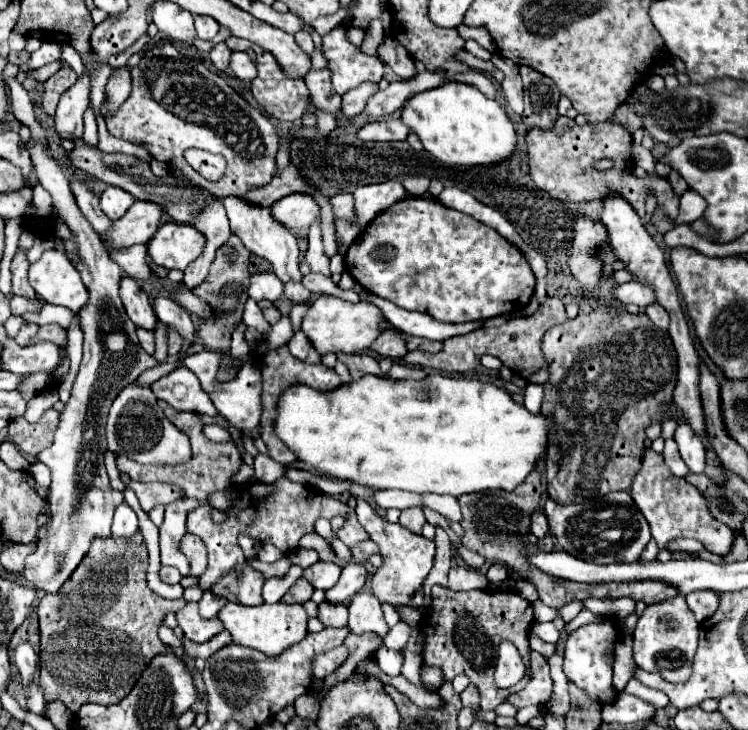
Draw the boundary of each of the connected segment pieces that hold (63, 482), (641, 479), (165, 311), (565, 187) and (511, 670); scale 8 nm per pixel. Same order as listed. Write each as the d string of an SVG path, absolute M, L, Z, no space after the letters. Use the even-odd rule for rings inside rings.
M30 140L28 154L36 168L40 184L52 196L52 206L58 210L58 216L72 232L71 238L62 240L64 254L80 272L82 282L90 292L90 302L84 306L84 310L80 310L80 324L84 332L84 358L80 364L80 372L76 376L72 396L64 412L60 414L54 442L37 456L38 461L46 464L52 474L46 536L40 538L38 548L30 556L26 556L22 572L22 576L30 580L38 590L56 594L56 590L60 590L60 586L78 568L80 560L88 554L92 540L110 536L114 508L124 500L122 492L112 490L104 468L104 428L108 410L116 394L128 382L136 380L140 372L158 366L158 362L148 356L138 344L136 326L126 316L126 310L122 308L122 302L118 298L122 270L108 256L104 244L100 242L100 236L96 236L88 220L80 214L80 208L76 206L72 192L68 190L68 180L64 178L58 162L46 152L42 140ZM86 474L92 478L92 484L88 490L80 490L80 478L84 478Z
M654 450L644 452L642 470L634 478L630 496L634 504L638 506L638 510L644 514L650 526L652 538L658 542L658 548L664 548L666 542L682 536L682 538L694 538L702 542L704 548L714 554L720 554L720 556L728 554L732 546L732 528L724 526L708 512L706 498L696 490L696 486L688 484L686 480L676 478L670 472L670 468L664 464L662 454L656 454Z
M158 296L154 298L152 302L154 306L154 312L158 316L160 322L166 322L166 324L172 324L182 338L186 340L194 340L196 338L196 330L194 330L194 324L192 324L192 318L188 316L188 312L178 306L172 298L166 298L166 296Z
M560 116L556 120L556 126L548 132L542 130L530 130L526 136L528 142L528 158L530 158L530 176L536 182L536 186L544 192L548 192L552 198L562 200L562 202L586 202L586 200L600 200L604 198L604 192L610 192L616 188L632 208L644 216L644 204L648 194L652 194L652 186L661 186L661 207L664 209L666 217L674 221L679 213L680 198L676 196L668 180L658 178L658 176L646 176L646 178L636 178L632 176L632 158L630 158L630 146L632 146L632 136L618 124L610 122L600 122L600 124L584 124L576 126L574 120ZM598 158L610 158L614 160L614 168L606 172L598 172L592 168L592 162Z
M508 640L500 642L496 672L494 672L494 684L498 688L510 688L524 678L524 672L526 672L526 666L524 666L524 660L518 654L516 646Z

